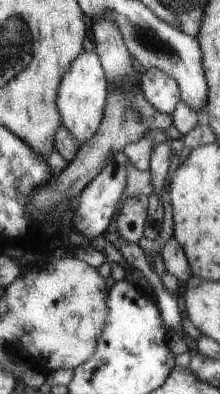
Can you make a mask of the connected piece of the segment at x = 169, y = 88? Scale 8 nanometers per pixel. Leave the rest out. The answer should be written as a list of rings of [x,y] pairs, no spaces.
[[[157,68],[143,71],[140,79],[140,90],[153,107],[170,116],[181,101],[178,80]]]

